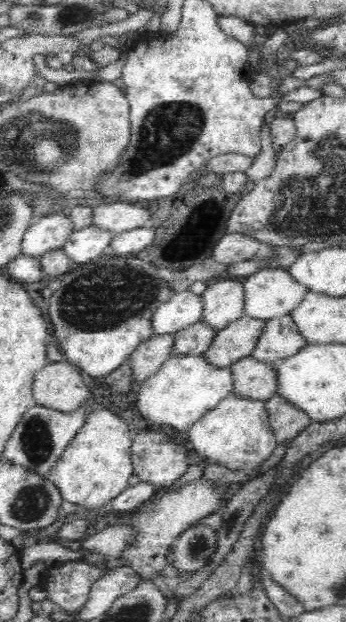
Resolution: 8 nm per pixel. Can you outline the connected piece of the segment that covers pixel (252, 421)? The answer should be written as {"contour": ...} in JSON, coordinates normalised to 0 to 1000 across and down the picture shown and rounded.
{"contour":[[[673,632],[650,637],[627,654],[546,685],[538,695],[543,712],[581,738],[708,760],[746,754],[754,744],[772,741],[803,712],[775,678],[763,643]]]}

